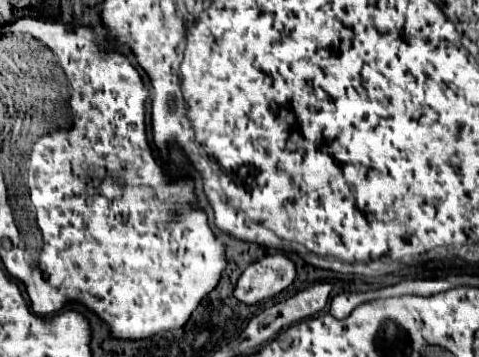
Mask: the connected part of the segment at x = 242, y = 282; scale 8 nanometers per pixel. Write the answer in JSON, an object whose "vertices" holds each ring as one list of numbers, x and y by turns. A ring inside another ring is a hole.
{"vertices":[[276,251,244,269,234,287,234,297,240,303,254,305,284,291,294,281,294,277,294,263,282,251]]}

